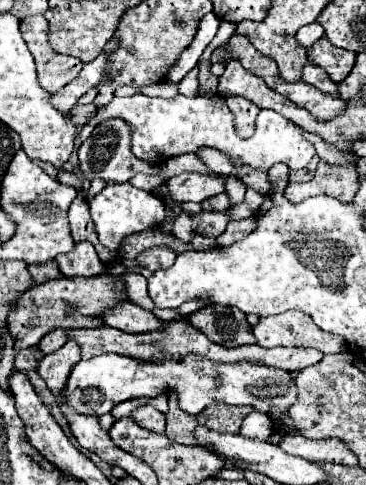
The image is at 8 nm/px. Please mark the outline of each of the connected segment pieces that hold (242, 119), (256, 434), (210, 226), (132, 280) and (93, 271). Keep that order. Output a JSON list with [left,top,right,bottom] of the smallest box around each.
[[225,96,259,138],[241,412,271,440],[203,212,231,238],[121,274,155,310],[55,242,105,278]]

